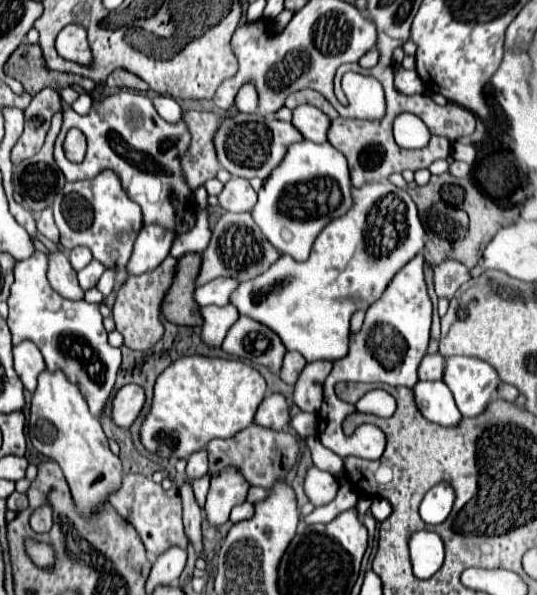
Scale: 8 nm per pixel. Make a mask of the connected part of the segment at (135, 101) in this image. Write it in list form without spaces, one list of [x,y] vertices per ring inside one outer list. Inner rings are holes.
[[[120,89],[119,93],[105,97],[99,105],[93,103],[93,109],[89,115],[77,115],[73,109],[63,113],[63,129],[55,141],[55,163],[59,165],[59,169],[63,171],[67,181],[85,181],[85,179],[91,179],[93,175],[99,175],[99,171],[107,171],[107,169],[115,171],[125,193],[129,195],[129,199],[141,207],[143,225],[159,223],[163,229],[175,231],[175,211],[173,211],[173,205],[169,203],[171,195],[175,193],[181,201],[187,201],[191,197],[191,191],[179,191],[179,189],[183,189],[179,159],[187,151],[187,147],[189,147],[189,133],[187,133],[185,123],[169,125],[167,121],[163,121],[157,115],[151,99],[145,93],[135,93],[131,89]],[[71,127],[81,129],[87,137],[87,155],[85,155],[83,163],[71,163],[63,155],[63,139]]]

